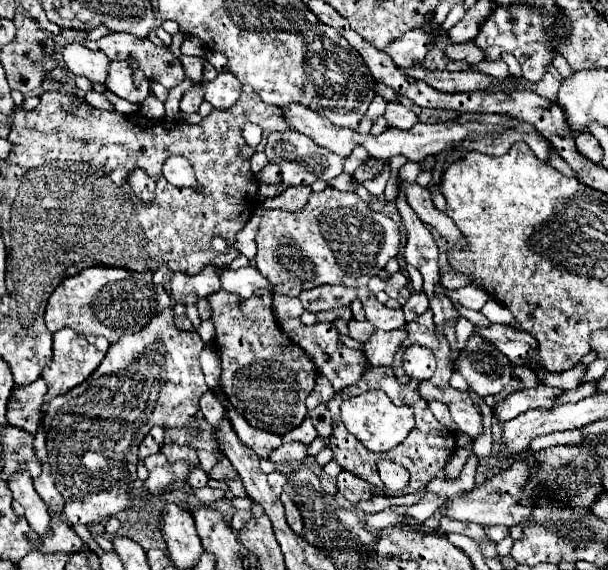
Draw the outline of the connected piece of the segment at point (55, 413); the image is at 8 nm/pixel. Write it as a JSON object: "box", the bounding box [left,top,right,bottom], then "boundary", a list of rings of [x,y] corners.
{"box":[44,307,208,525],"boundary":[[[168,307],[138,333],[124,335],[120,341],[112,343],[100,367],[84,383],[72,387],[68,393],[58,395],[48,403],[44,415],[48,465],[54,485],[64,497],[64,509],[60,515],[68,525],[98,523],[130,507],[128,489],[138,479],[138,445],[142,439],[154,425],[182,429],[200,411],[200,397],[208,393],[198,359],[202,349],[204,341],[198,331],[178,329],[174,325],[174,311]]]}

